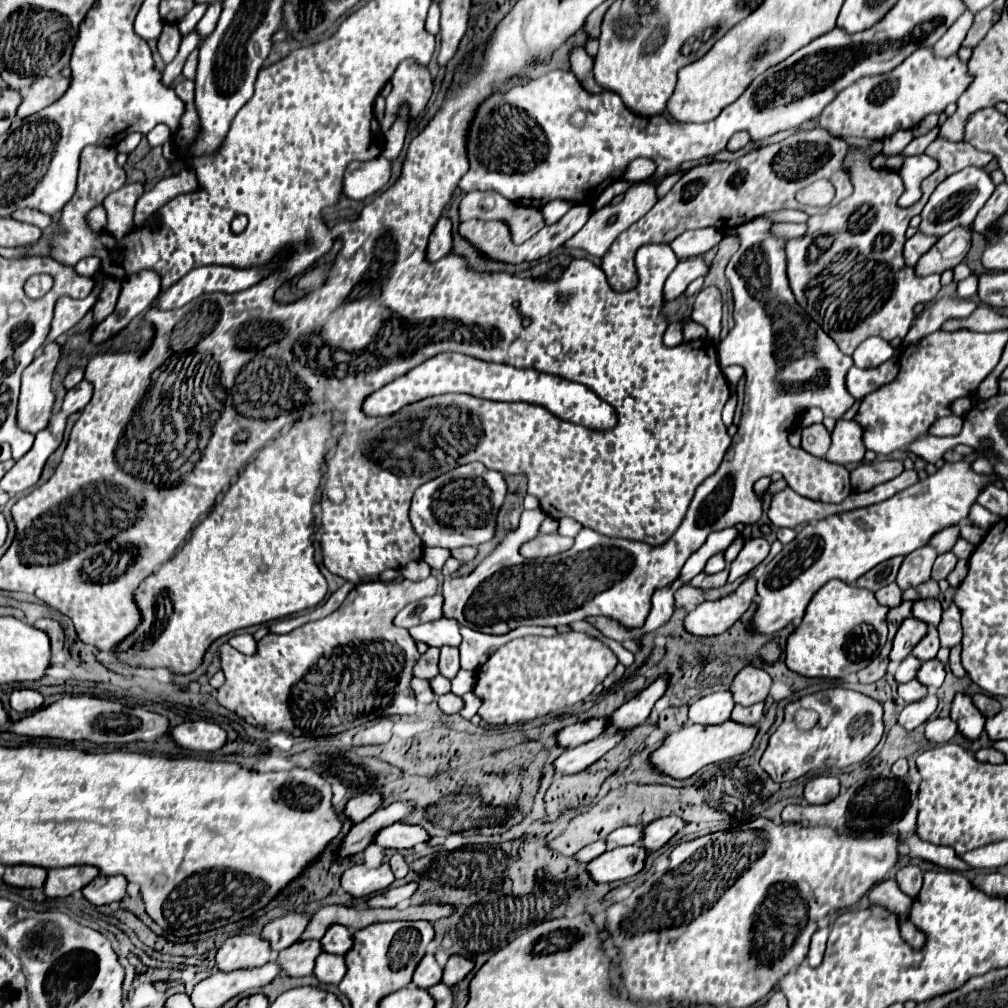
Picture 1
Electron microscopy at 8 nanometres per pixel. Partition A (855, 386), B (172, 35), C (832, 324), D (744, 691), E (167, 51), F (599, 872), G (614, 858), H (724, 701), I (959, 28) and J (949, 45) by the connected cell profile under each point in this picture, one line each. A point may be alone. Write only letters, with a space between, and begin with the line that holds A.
A
B E
C
D
F G
H
I J

